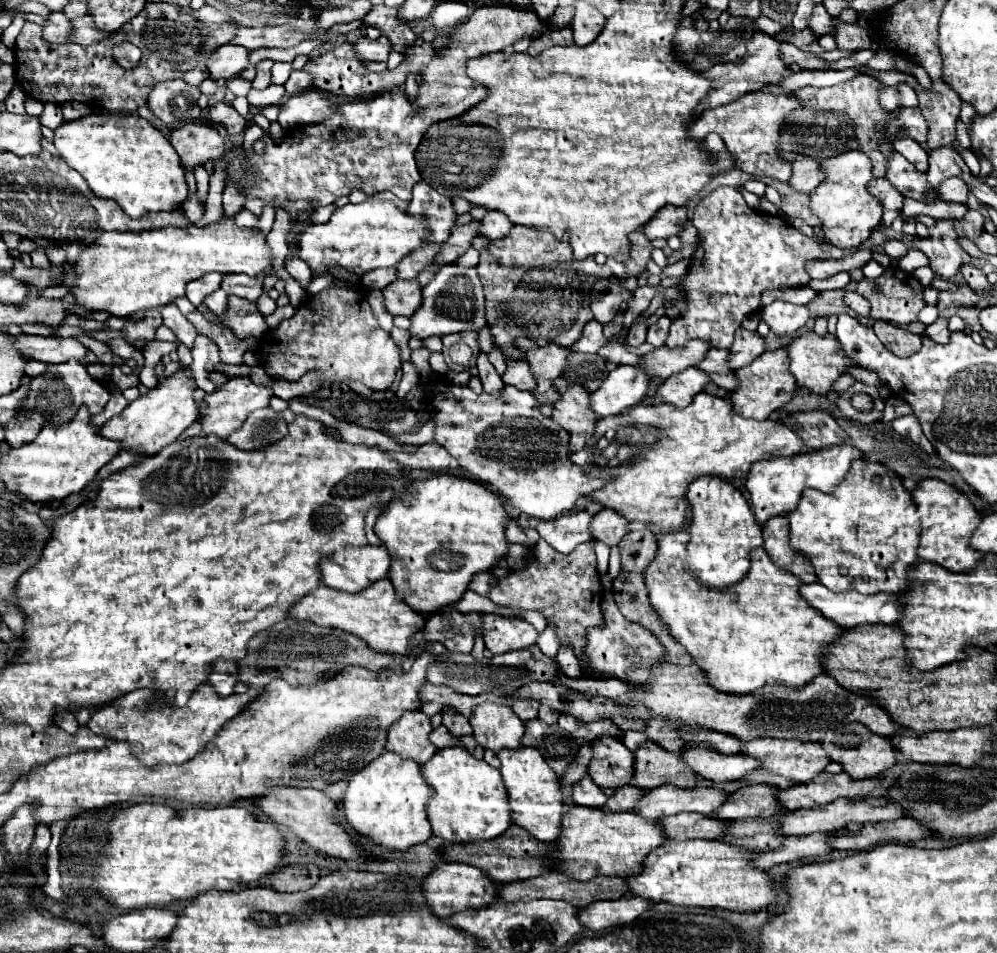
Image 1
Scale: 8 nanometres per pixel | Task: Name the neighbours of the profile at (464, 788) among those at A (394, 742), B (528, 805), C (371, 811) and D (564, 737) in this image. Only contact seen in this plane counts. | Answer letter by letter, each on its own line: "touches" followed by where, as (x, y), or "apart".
A: touches (431, 757)
B: touches (508, 794)
C: touches (428, 800)
D: apart

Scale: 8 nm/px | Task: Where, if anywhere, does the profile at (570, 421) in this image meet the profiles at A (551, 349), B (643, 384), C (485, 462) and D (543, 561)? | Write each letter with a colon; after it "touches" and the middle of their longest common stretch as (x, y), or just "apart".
A: touches (557, 389)
B: touches (592, 408)
C: touches (564, 429)
D: apart

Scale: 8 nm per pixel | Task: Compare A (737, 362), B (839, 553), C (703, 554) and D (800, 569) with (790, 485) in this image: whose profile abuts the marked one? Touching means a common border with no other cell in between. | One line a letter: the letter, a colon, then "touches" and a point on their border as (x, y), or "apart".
A: apart
B: touches (824, 491)
C: touches (753, 511)
D: touches (772, 516)

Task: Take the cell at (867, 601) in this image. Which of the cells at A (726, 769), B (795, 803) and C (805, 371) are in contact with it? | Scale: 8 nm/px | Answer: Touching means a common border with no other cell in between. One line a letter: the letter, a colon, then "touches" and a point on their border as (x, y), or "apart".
A: apart
B: apart
C: apart

